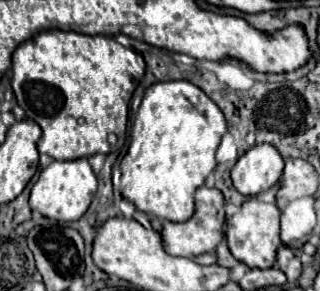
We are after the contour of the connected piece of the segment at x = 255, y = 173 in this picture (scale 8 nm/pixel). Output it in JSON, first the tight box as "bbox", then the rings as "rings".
{"bbox":[231,144,285,196],"rings":[[[257,144],[237,160],[231,178],[241,194],[255,196],[279,182],[283,166],[285,160],[275,146]]]}

